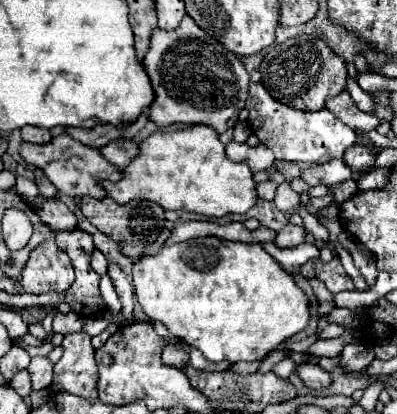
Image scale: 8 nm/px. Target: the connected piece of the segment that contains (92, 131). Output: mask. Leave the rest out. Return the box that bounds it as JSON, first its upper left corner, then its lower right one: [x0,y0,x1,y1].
[64,124,126,148]

